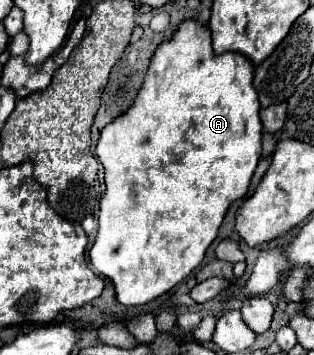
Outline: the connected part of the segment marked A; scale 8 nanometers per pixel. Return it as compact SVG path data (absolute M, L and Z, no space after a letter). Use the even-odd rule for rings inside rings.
M183 21L179 25L179 31L175 31L175 35L161 43L151 59L151 67L147 71L147 77L143 81L143 87L135 99L135 103L129 107L127 113L123 113L121 117L117 117L111 125L107 125L101 133L101 139L97 143L97 157L103 163L105 169L105 197L101 199L101 207L99 207L99 231L95 237L95 243L89 251L91 263L95 267L95 271L99 275L105 275L113 281L115 291L117 291L117 299L119 303L131 307L131 305L145 305L149 301L153 301L155 297L167 293L169 289L173 289L177 283L181 283L205 257L207 247L213 243L213 239L217 237L217 229L229 209L229 205L235 199L241 199L251 183L251 177L257 169L259 157L261 157L261 137L263 137L263 125L259 119L259 99L257 93L253 89L253 65L247 57L239 55L239 53L223 53L223 55L215 55L211 49L211 35L209 29L195 23L195 21Z

